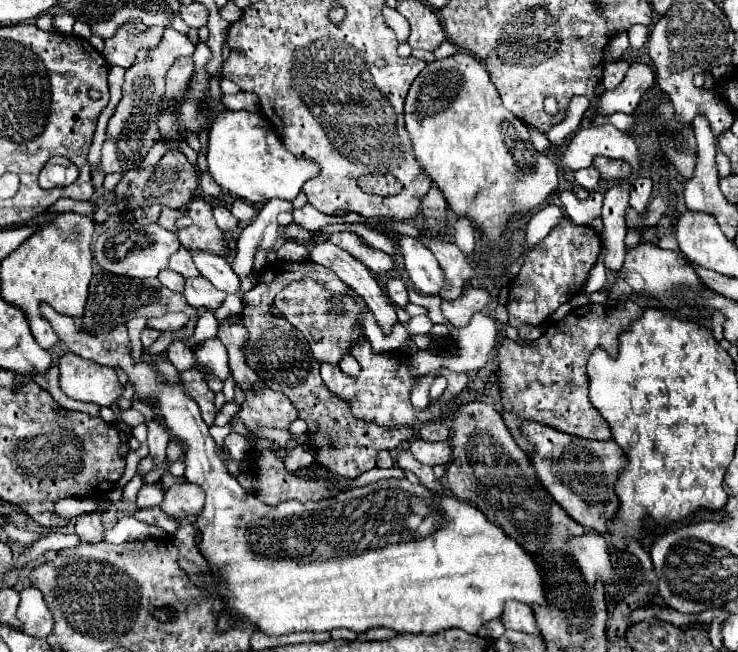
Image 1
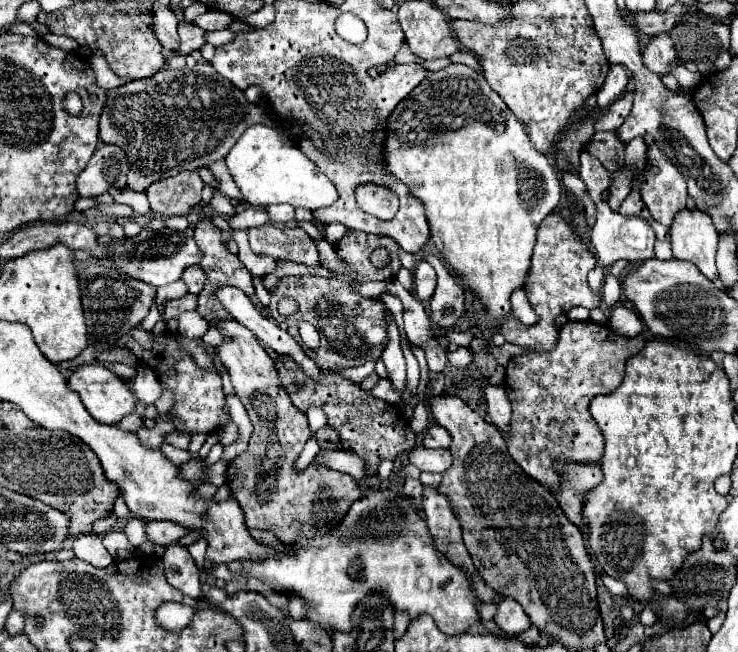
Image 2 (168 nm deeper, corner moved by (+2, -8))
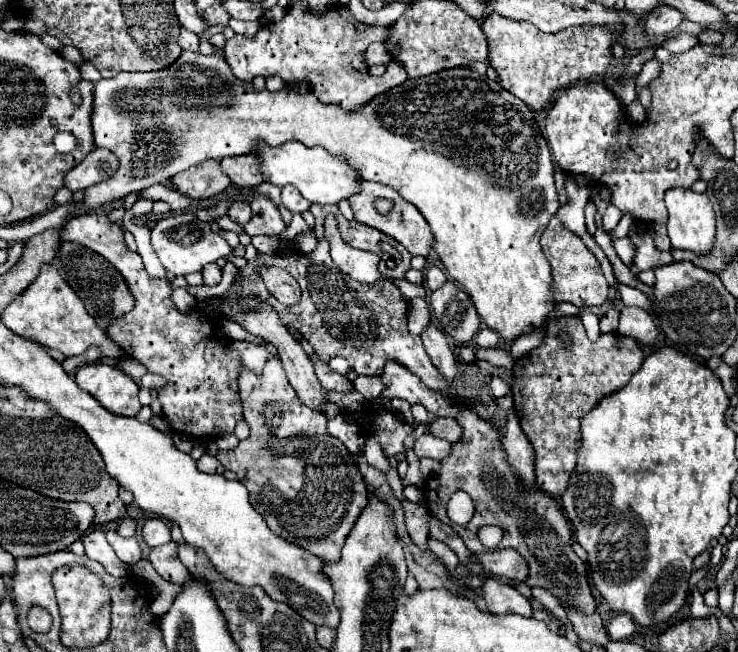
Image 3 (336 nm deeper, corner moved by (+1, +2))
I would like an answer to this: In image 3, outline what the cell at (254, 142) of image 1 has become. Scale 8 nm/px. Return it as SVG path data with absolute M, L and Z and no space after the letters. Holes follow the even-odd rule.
M287 142L285 146L265 146L261 144L255 152L261 160L261 170L267 182L283 188L285 184L293 184L303 198L315 204L339 204L341 200L347 200L349 196L361 192L359 182L363 180L357 168L353 168L345 156L331 156L327 150L321 146L317 148L307 148L299 142Z

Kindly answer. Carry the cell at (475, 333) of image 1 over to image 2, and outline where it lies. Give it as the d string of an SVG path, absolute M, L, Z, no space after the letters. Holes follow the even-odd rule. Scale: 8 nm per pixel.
M488 384L488 404L486 410L490 414L490 420L494 426L498 426L500 432L506 432L510 424L510 400L502 386L490 386Z

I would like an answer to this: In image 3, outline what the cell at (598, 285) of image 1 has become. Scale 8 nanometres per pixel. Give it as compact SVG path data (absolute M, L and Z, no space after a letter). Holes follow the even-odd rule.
M633 224L631 226L631 232L629 232L629 238L635 242L637 246L637 254L635 254L635 260L633 264L639 268L639 270L649 270L649 268L657 268L657 266L665 266L665 264L671 264L675 262L671 258L669 252L659 252L653 244L653 238L649 236L649 232L643 228L643 224Z

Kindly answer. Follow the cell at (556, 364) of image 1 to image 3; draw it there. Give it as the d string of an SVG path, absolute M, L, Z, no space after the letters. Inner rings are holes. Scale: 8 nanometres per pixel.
M575 316L555 318L549 322L549 330L541 346L531 350L525 358L515 362L513 368L513 400L515 412L523 432L535 448L535 472L537 484L551 496L561 496L577 462L577 438L581 416L601 398L609 396L625 386L631 376L643 364L643 350L637 340L621 338L617 334L601 334L597 342L591 342L585 334L581 320ZM567 332L571 348L565 348L561 336Z

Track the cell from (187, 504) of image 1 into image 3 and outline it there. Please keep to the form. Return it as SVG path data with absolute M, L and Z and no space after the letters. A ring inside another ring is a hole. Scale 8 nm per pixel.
M147 518L141 528L141 534L143 534L143 540L147 546L163 546L163 544L171 542L169 526L159 518Z

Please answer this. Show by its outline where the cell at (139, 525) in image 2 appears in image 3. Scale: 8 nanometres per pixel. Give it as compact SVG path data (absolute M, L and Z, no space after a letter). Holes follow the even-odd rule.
M123 518L119 520L119 526L115 528L123 538L129 538L129 536L135 536L135 530L137 530L137 522L133 518Z

